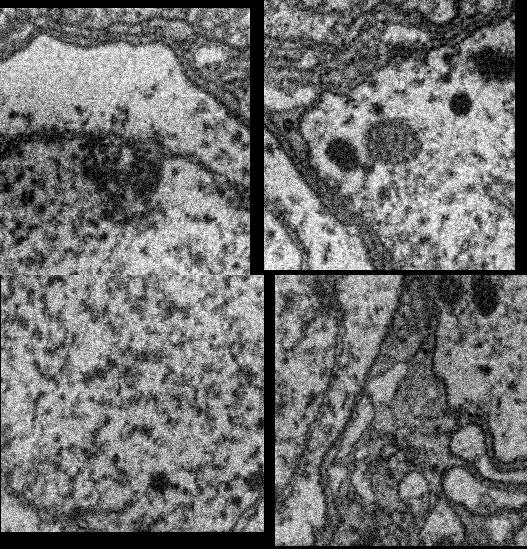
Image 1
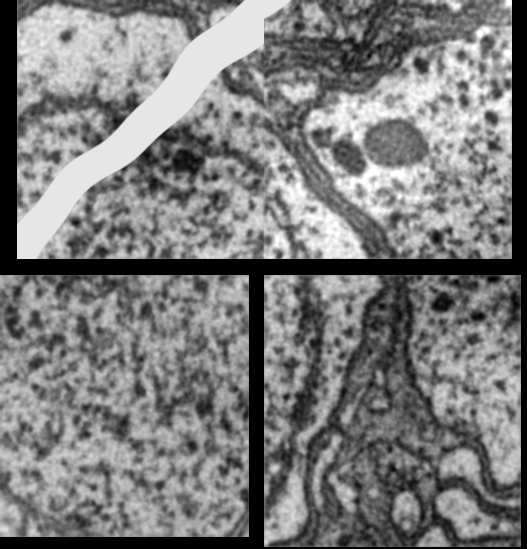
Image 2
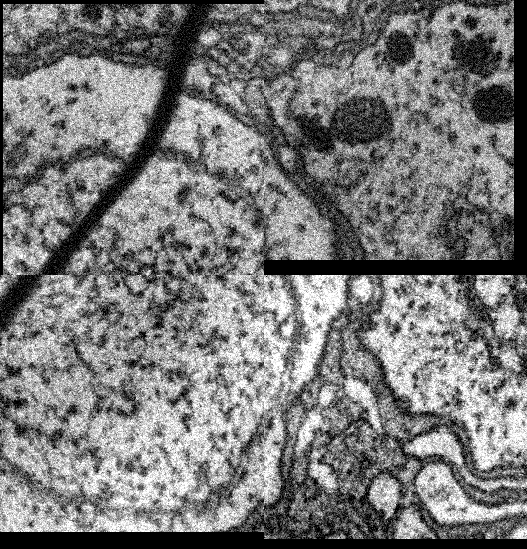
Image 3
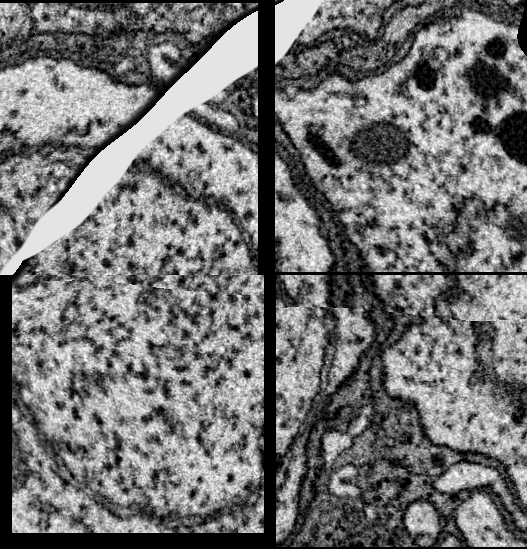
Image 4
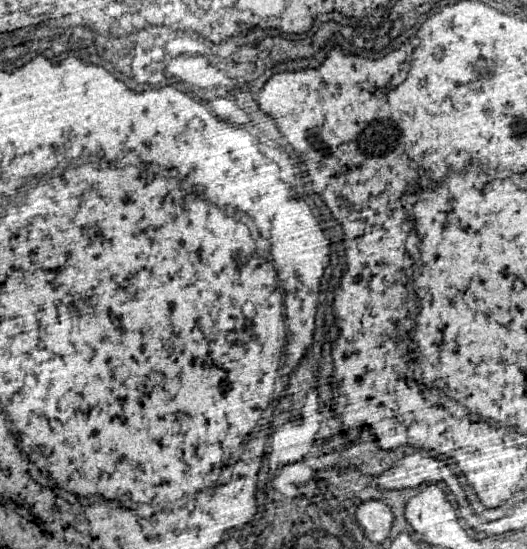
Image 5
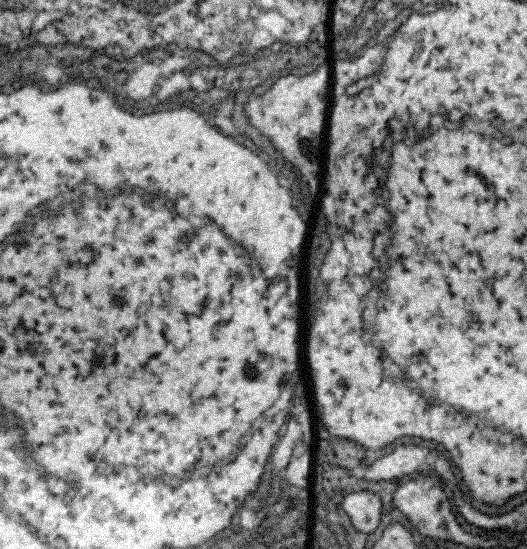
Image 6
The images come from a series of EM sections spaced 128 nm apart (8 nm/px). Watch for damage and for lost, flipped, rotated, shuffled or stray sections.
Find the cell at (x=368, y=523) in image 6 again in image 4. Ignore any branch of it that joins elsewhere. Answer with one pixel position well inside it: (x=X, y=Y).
(x=421, y=521)

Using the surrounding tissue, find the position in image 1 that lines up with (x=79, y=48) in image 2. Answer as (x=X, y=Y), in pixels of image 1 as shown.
(x=63, y=87)

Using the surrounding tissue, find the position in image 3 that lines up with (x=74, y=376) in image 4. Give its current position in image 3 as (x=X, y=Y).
(x=28, y=368)

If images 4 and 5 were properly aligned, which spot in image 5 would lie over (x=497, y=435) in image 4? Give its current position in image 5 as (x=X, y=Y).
(x=453, y=420)

